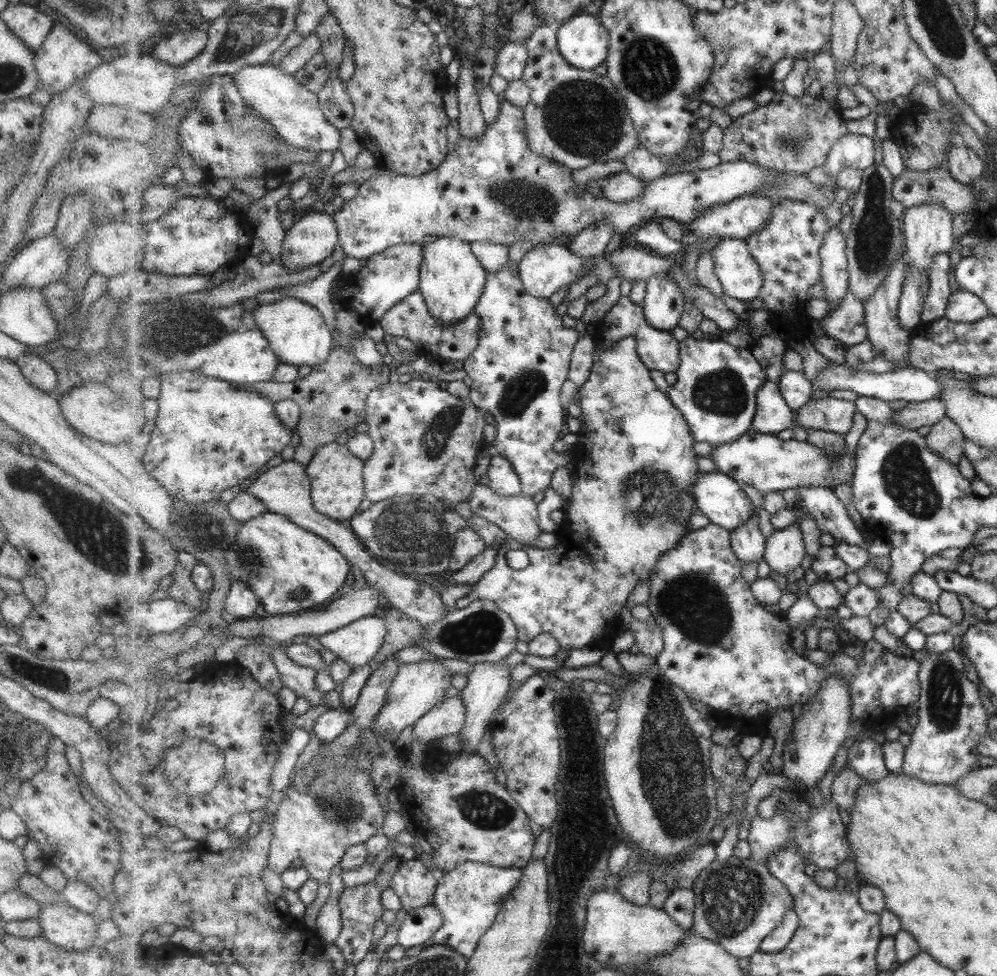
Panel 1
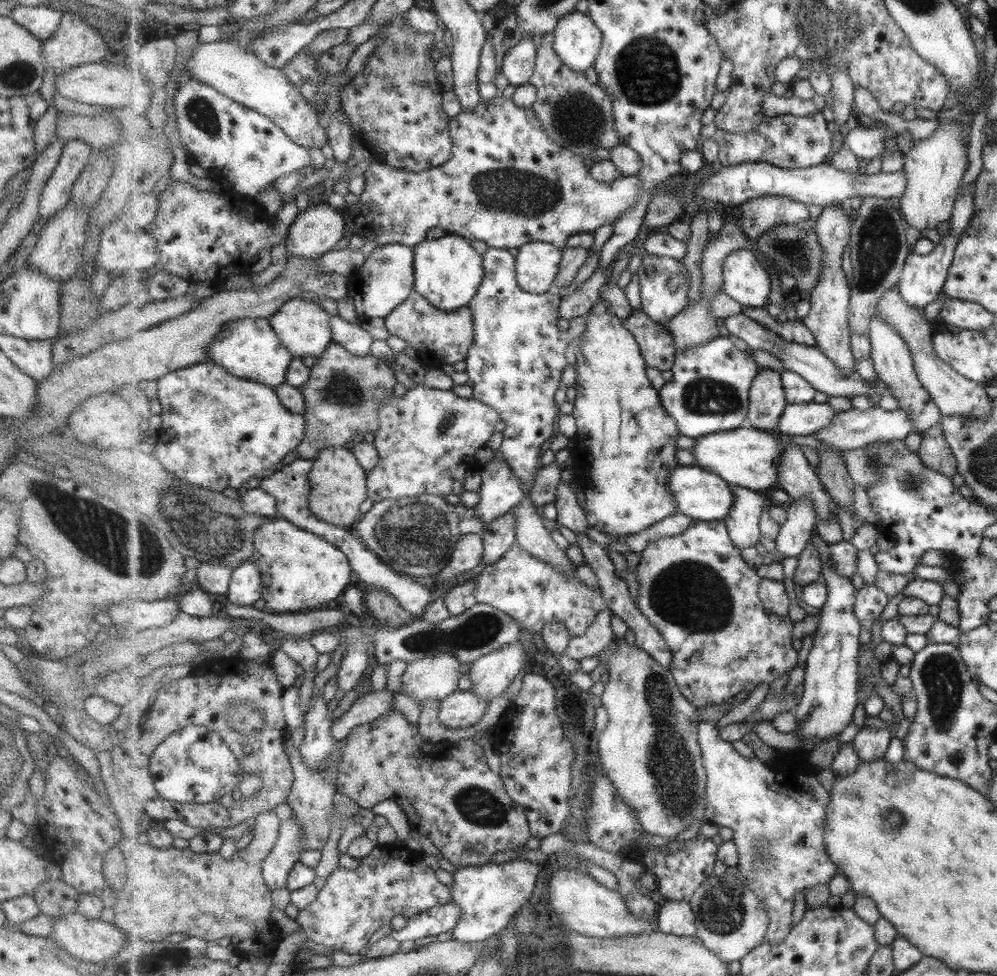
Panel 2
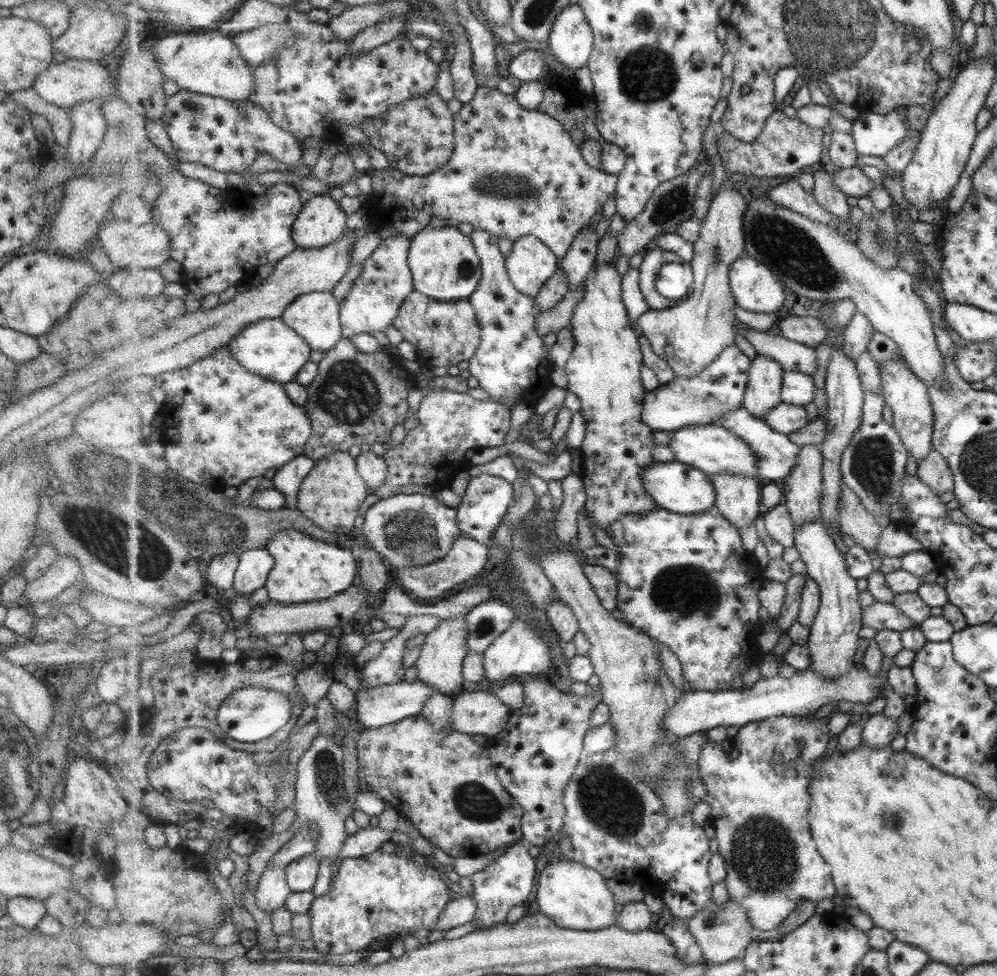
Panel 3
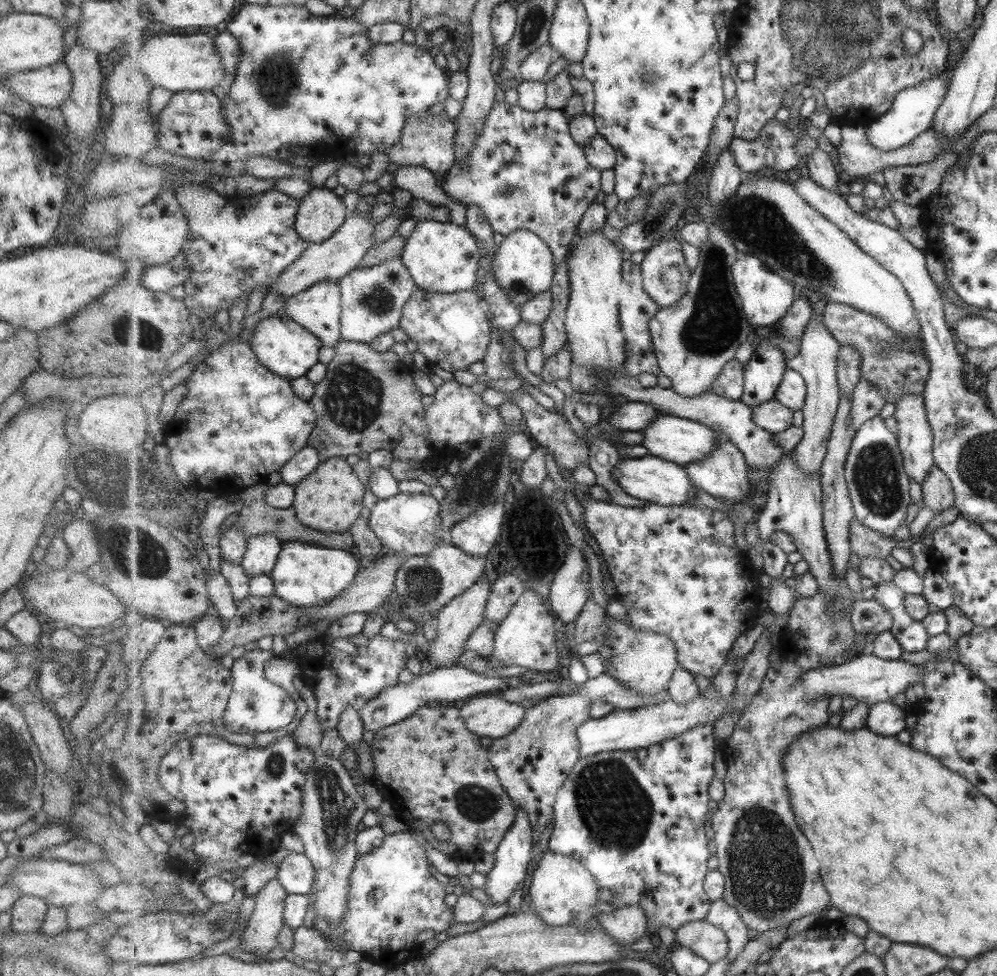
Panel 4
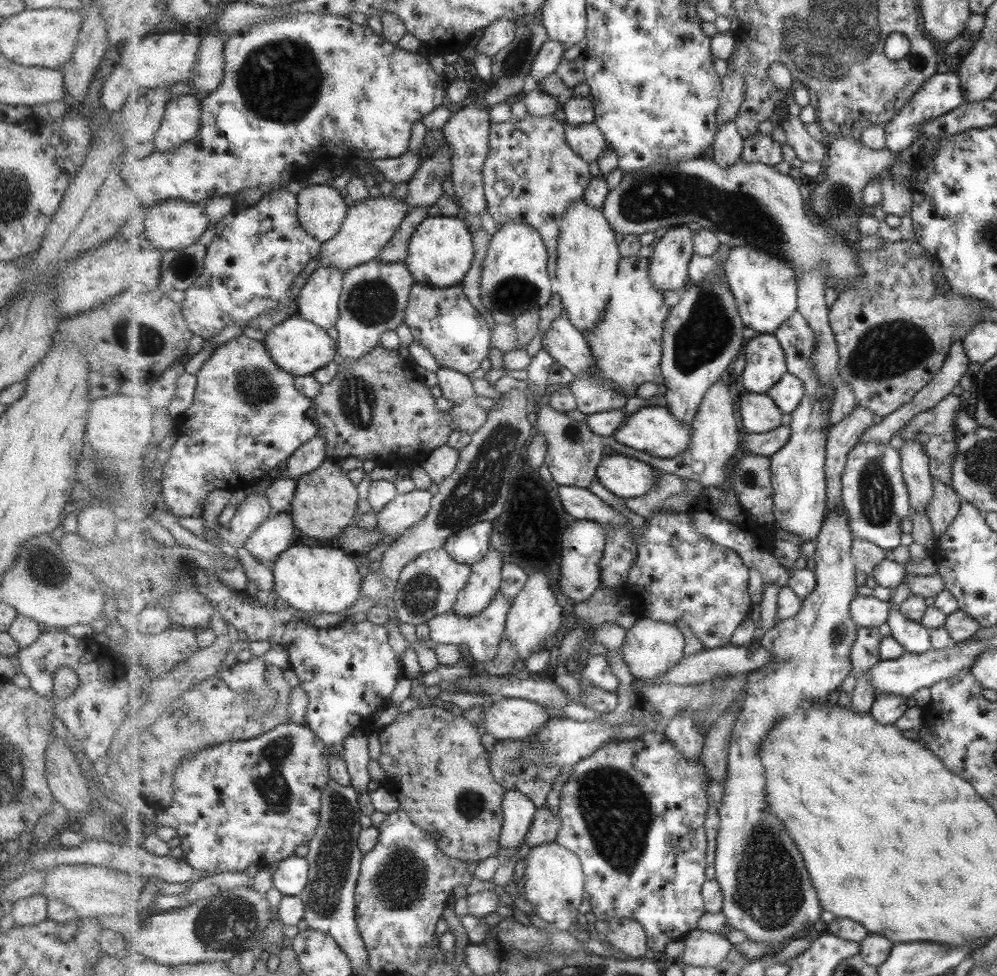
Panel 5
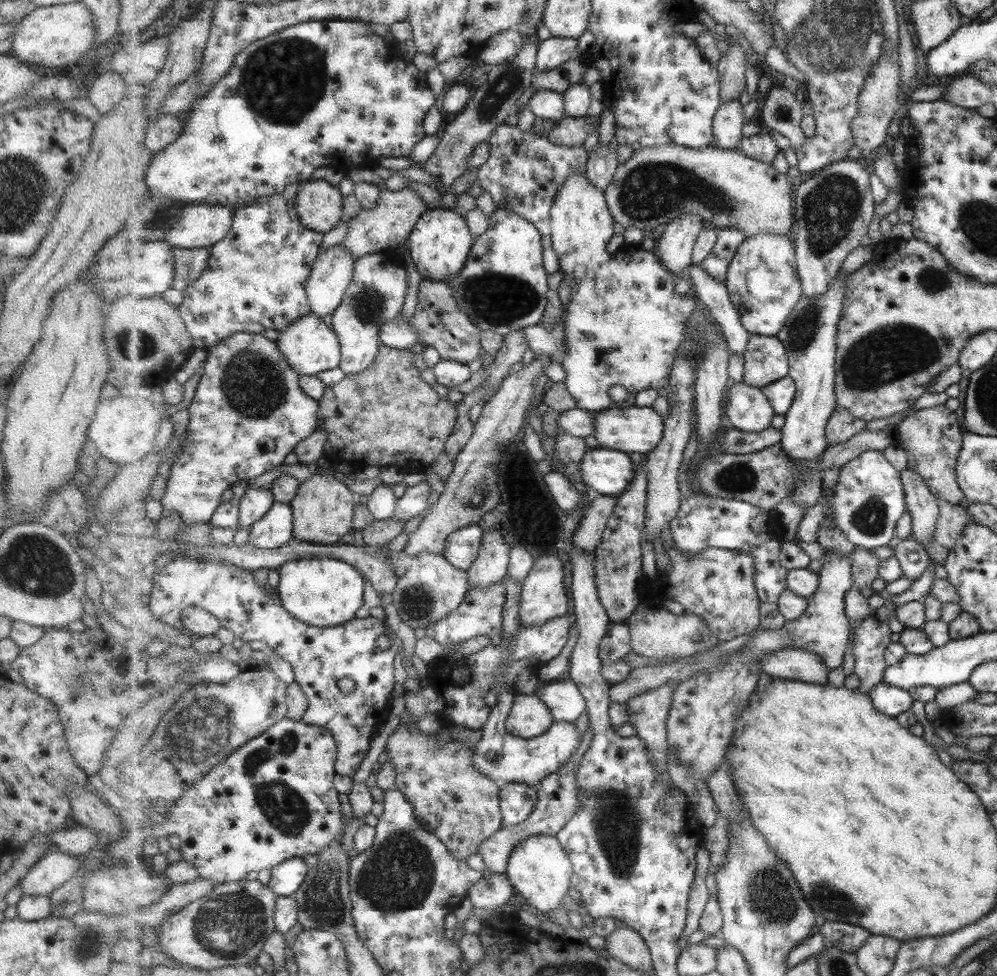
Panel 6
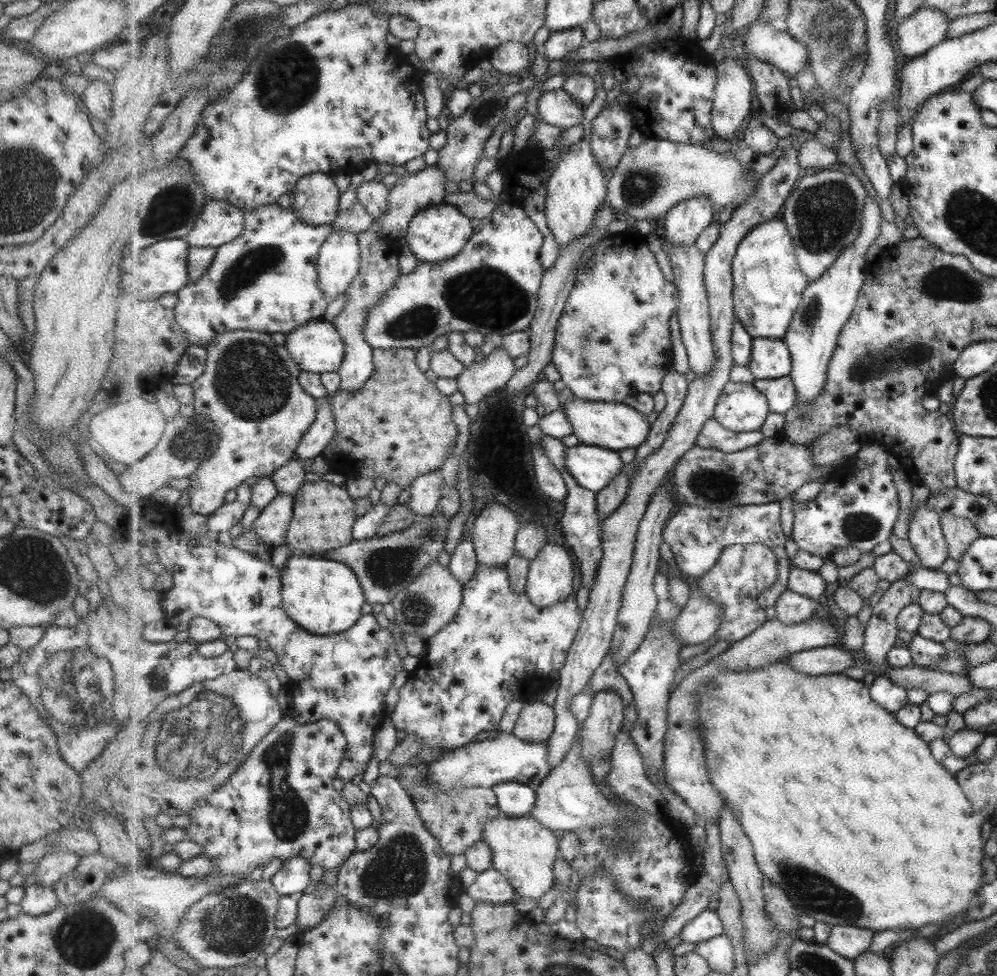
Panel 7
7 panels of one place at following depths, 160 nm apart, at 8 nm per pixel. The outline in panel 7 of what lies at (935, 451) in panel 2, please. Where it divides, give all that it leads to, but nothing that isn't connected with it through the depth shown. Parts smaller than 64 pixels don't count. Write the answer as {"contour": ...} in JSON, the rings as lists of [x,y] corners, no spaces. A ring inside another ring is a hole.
{"contour":[[[949,513],[940,517],[940,528],[948,544],[948,558],[957,562],[968,552],[973,540],[980,536],[979,530],[969,520]]]}

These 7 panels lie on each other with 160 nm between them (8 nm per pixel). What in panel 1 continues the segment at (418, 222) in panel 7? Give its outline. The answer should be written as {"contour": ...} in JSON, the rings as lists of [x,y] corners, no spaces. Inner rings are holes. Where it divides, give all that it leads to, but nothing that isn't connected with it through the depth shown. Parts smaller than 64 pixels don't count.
{"contour":[[[438,237],[430,243],[422,245],[424,248],[424,262],[421,265],[421,278],[419,290],[423,293],[431,314],[439,324],[455,324],[465,320],[467,315],[473,314],[477,303],[486,291],[486,280],[489,271],[481,264],[476,253],[472,251],[472,243],[461,240],[459,237]]]}

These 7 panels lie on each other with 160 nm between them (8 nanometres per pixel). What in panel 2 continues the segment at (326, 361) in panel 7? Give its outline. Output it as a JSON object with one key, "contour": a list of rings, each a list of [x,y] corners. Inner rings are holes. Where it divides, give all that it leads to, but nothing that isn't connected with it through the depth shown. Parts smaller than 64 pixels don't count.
{"contour":[[[241,318],[225,325],[225,329],[221,328],[221,334],[217,337],[217,340],[211,343],[208,358],[205,362],[213,361],[239,378],[257,381],[270,387],[279,387],[280,384],[286,382],[294,357],[294,354],[284,345],[281,337],[273,330],[269,319]]]}

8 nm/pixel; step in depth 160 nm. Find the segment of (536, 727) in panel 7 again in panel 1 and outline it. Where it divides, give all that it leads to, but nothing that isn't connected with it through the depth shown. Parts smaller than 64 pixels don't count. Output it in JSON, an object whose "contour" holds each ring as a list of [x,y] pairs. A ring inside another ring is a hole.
{"contour":[[[445,697],[431,712],[416,722],[413,726],[413,736],[421,743],[429,745],[441,736],[461,733],[466,720],[467,707],[462,697]]]}

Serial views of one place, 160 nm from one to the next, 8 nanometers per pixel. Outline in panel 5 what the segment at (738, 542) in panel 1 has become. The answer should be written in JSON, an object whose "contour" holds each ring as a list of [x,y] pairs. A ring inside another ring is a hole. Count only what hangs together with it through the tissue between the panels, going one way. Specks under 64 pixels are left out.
{"contour":[[[721,376],[704,396],[697,413],[696,419],[692,424],[692,442],[680,455],[671,458],[661,458],[649,453],[643,453],[637,449],[627,449],[625,445],[618,447],[623,455],[643,460],[647,464],[652,464],[658,470],[676,474],[682,479],[698,480],[703,483],[705,488],[713,486],[715,488],[725,489],[726,466],[733,463],[737,448],[742,446],[739,440],[739,426],[737,426],[737,416],[735,416],[735,402],[729,385],[728,376]]]}

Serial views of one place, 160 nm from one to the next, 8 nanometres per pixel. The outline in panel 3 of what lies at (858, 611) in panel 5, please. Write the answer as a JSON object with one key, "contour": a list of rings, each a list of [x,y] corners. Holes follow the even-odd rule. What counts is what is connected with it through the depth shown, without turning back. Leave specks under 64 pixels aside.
{"contour":[[[875,602],[864,608],[863,615],[865,628],[875,628],[877,632],[883,629],[903,632],[906,628],[918,626],[894,603]]]}

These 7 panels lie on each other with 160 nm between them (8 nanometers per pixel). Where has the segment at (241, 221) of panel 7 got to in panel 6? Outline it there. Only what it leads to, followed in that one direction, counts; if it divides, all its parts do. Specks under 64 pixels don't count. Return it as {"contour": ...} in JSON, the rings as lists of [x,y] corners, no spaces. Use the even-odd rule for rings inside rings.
{"contour":[[[187,205],[164,239],[174,247],[210,248],[221,242],[234,225],[236,213],[223,205]]]}

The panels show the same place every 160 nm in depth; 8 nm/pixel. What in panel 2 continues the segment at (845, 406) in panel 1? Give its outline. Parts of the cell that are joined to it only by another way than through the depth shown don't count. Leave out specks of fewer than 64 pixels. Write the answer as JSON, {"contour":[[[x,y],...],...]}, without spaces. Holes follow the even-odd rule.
{"contour":[[[826,402],[788,404],[777,429],[791,436],[814,435],[831,424],[836,412]]]}

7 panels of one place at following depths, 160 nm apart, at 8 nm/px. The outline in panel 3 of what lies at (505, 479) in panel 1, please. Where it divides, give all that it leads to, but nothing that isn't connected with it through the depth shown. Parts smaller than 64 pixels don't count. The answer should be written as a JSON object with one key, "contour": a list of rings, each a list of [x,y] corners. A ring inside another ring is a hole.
{"contour":[[[485,473],[471,478],[462,503],[456,508],[460,514],[461,535],[474,539],[481,545],[492,547],[495,532],[503,525],[503,520],[515,500],[513,485],[504,479]]]}

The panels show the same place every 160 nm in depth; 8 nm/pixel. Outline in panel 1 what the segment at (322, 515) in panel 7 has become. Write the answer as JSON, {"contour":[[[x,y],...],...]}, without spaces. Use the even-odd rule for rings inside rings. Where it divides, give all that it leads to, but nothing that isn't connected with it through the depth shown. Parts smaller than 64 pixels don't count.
{"contour":[[[336,441],[323,445],[306,465],[306,471],[312,480],[312,499],[317,512],[332,517],[333,521],[349,520],[359,514],[359,506],[366,499],[364,479],[365,460],[355,456],[347,444]]]}

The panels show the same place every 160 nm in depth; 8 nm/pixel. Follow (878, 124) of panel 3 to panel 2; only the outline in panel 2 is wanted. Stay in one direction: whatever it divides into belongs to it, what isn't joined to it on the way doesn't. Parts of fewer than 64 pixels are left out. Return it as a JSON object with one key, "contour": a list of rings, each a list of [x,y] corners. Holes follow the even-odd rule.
{"contour":[[[852,124],[845,135],[845,142],[849,145],[862,162],[866,163],[871,158],[881,157],[885,154],[885,130],[878,127],[867,127]]]}

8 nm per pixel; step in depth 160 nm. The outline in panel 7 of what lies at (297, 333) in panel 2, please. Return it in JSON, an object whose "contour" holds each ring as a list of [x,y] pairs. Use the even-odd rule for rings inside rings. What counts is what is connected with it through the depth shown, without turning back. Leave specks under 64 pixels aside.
{"contour":[[[334,230],[325,241],[320,250],[320,263],[318,264],[320,274],[320,285],[325,291],[327,298],[335,300],[339,294],[347,293],[351,283],[360,274],[362,261],[360,233]]]}

